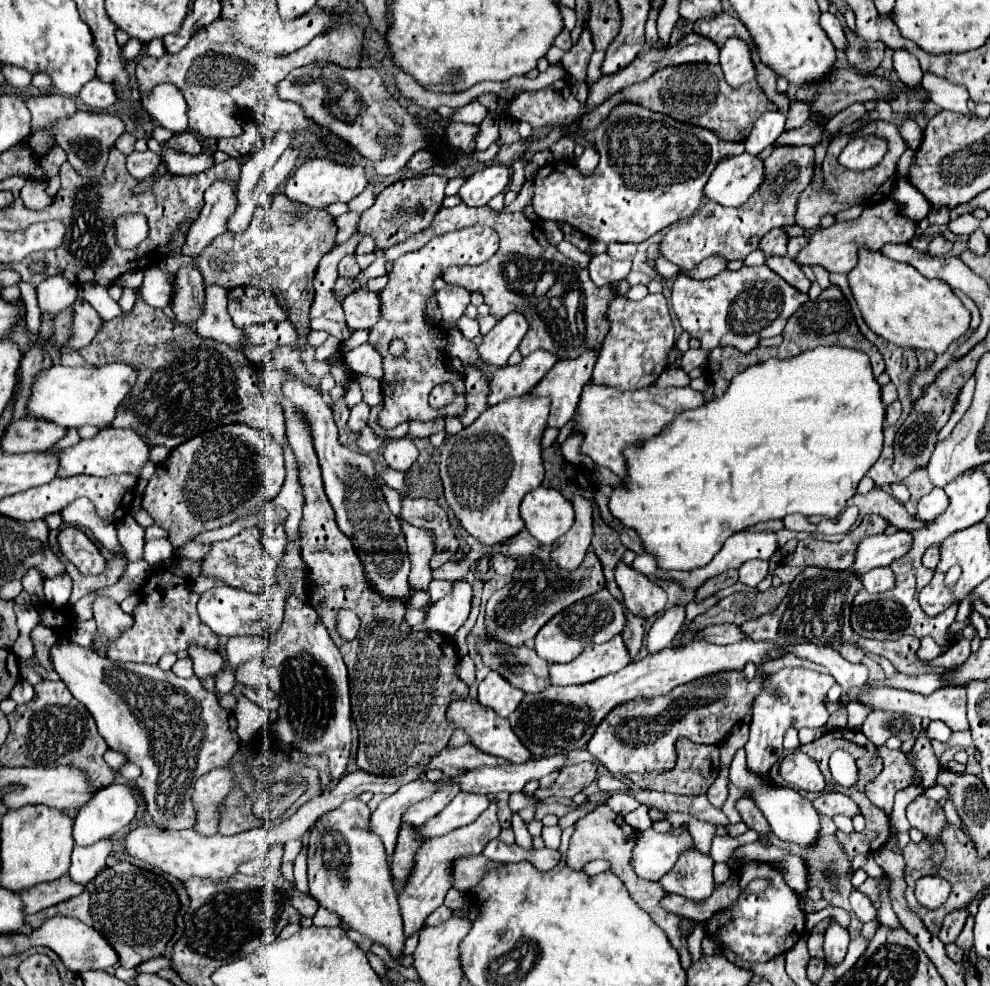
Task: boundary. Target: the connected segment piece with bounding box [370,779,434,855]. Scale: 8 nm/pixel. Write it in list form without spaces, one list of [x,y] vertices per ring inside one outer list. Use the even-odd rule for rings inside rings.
[[[428,779],[410,781],[410,783],[402,785],[396,793],[388,795],[378,805],[378,809],[372,813],[372,817],[370,817],[370,831],[382,839],[388,855],[394,853],[396,837],[398,837],[398,829],[400,829],[404,811],[412,803],[428,797],[428,793],[432,793],[432,789],[434,789],[434,783],[430,783]]]

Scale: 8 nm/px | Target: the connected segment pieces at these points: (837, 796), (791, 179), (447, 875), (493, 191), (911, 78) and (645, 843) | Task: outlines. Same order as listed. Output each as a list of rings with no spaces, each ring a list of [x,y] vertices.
[[[836,789],[824,791],[824,795],[814,799],[812,805],[820,815],[826,815],[826,817],[834,817],[838,813],[854,817],[854,813],[858,813],[858,805],[852,803],[852,799],[846,793],[836,791]]]
[[[806,145],[774,147],[772,155],[766,157],[764,167],[766,167],[764,183],[744,205],[724,207],[720,203],[706,201],[702,209],[696,211],[690,219],[678,221],[676,225],[670,227],[666,237],[658,243],[660,255],[676,263],[682,271],[694,269],[702,259],[710,255],[722,255],[728,261],[744,259],[760,245],[760,239],[770,229],[794,225],[798,197],[808,187],[808,181],[814,173],[814,149]]]
[[[492,801],[490,807],[476,821],[472,821],[460,829],[454,829],[452,833],[446,833],[444,837],[428,839],[428,845],[424,845],[424,849],[420,849],[420,853],[416,855],[416,869],[412,869],[412,881],[408,881],[408,885],[404,885],[404,889],[398,895],[406,937],[420,931],[426,917],[444,903],[444,897],[454,881],[454,861],[462,859],[462,857],[480,855],[484,845],[498,837],[500,831],[498,831],[496,809],[498,809],[498,805],[496,805],[496,801]]]
[[[492,165],[482,171],[472,173],[458,195],[470,207],[486,205],[494,195],[502,193],[510,183],[510,167],[506,165]]]
[[[906,49],[894,51],[894,71],[896,71],[898,79],[906,85],[918,85],[924,75],[916,57],[912,53],[908,53]]]
[[[646,829],[638,833],[630,865],[638,877],[646,881],[658,881],[674,867],[678,853],[688,847],[694,847],[690,833],[682,833],[676,837]]]

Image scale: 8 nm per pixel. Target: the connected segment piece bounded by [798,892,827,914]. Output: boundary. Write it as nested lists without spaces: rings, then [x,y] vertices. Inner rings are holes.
[[[806,892],[799,893],[798,895],[800,897],[800,903],[802,903],[802,909],[804,909],[806,914],[818,912],[827,907],[827,904],[821,906],[821,899],[818,901],[810,899]]]

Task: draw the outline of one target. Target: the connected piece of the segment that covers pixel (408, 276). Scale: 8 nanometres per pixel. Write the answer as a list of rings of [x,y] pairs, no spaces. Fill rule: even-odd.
[[[482,225],[466,227],[460,231],[452,231],[446,235],[440,235],[432,239],[426,247],[414,253],[406,253],[396,259],[392,271],[388,273],[388,285],[378,293],[380,297],[380,319],[370,329],[368,343],[378,349],[378,353],[384,357],[384,377],[382,377],[382,411],[378,415],[378,421],[384,429],[394,429],[402,421],[432,421],[436,417],[460,417],[466,411],[466,389],[464,389],[464,377],[458,375],[448,365],[446,345],[448,335],[440,327],[440,323],[430,323],[426,317],[426,301],[436,297],[434,279],[440,277],[440,273],[448,265],[478,265],[484,263],[492,253],[498,249],[498,235]],[[400,337],[408,351],[404,357],[392,357],[388,353],[388,343]],[[444,381],[450,381],[458,393],[456,401],[444,409],[430,409],[428,395],[434,385],[440,385]]]

